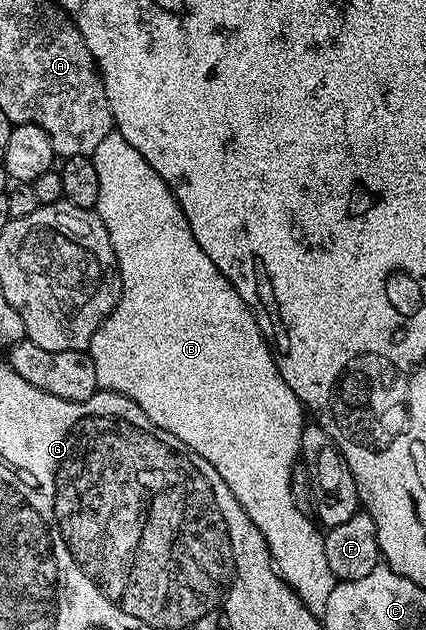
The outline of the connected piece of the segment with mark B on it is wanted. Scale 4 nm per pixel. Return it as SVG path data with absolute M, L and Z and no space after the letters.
M115 130L106 134L106 138L102 138L102 142L98 142L98 150L92 153L91 157L94 162L94 170L98 170L98 202L94 211L97 216L102 218L102 222L110 234L110 242L114 246L114 254L116 255L116 264L120 268L120 300L114 306L112 313L104 319L102 326L94 334L94 338L86 350L94 362L94 374L98 374L100 388L103 391L117 392L130 398L148 415L150 422L154 422L154 426L158 426L162 430L174 434L174 438L186 442L186 446L190 446L190 450L202 454L202 458L206 458L206 462L210 462L210 466L214 466L214 470L218 470L218 474L222 474L222 482L226 482L226 486L230 486L230 494L234 494L234 498L238 498L242 510L246 510L246 514L252 519L254 526L258 526L262 538L266 538L266 546L272 555L272 563L276 565L276 571L279 572L280 577L294 589L298 598L309 610L317 614L323 613L326 602L330 598L330 590L334 590L338 581L335 574L330 570L330 562L326 562L324 532L305 509L299 508L295 504L291 486L292 470L298 463L300 439L302 438L302 430L306 426L304 405L300 403L294 390L290 390L290 386L286 386L286 378L282 378L282 374L278 370L276 358L272 354L272 349L268 347L268 339L264 337L258 326L256 315L249 308L248 303L238 294L238 290L234 290L234 286L225 278L222 270L218 270L218 266L214 266L214 262L210 262L206 250L202 250L202 246L198 246L174 194L168 189L167 182L156 173L154 166L150 166L150 162L146 162L146 158L142 158L142 154L138 154L138 150L134 150L134 146L130 146L130 142L126 142L126 138L122 138L122 134Z

